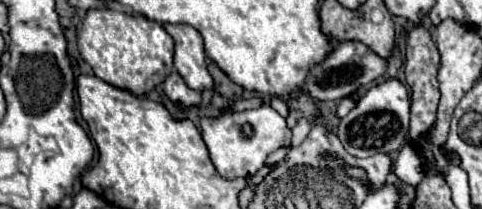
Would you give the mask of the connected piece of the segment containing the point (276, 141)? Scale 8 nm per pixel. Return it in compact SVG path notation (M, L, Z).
M266 103L260 105L258 109L246 109L242 113L230 111L222 113L220 117L202 117L200 131L210 151L210 159L224 179L254 175L266 163L266 157L270 153L274 153L280 147L290 147L292 137L286 119Z

